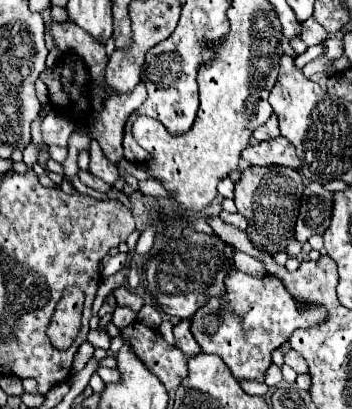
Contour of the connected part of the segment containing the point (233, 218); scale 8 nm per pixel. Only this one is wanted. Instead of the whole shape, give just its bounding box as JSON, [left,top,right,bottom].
[221,211,247,231]

